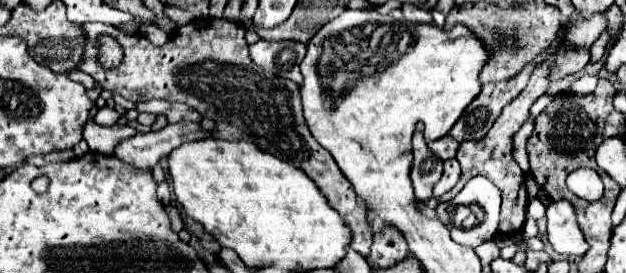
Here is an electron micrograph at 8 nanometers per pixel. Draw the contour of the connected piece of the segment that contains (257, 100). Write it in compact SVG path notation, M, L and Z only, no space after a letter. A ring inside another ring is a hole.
M215 17L193 19L191 23L179 27L175 35L163 45L157 47L139 33L121 33L121 29L89 23L83 25L85 51L77 69L91 75L105 91L117 91L125 99L149 101L149 99L167 99L187 103L197 109L203 117L217 121L213 137L229 141L253 141L261 151L273 153L283 161L297 165L317 187L325 193L329 205L341 213L341 219L353 231L353 241L349 243L357 253L369 255L371 247L371 225L367 223L365 209L357 203L353 185L345 179L341 169L333 165L333 157L317 145L309 127L305 125L301 111L299 85L289 79L277 77L275 73L265 71L255 65L249 57L249 45L245 41L245 27L235 21L219 19L219 29L215 27ZM99 35L113 35L123 51L125 59L117 69L101 69L95 61L95 39Z

